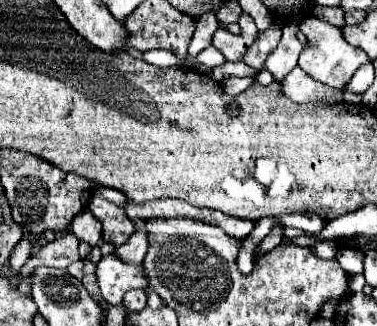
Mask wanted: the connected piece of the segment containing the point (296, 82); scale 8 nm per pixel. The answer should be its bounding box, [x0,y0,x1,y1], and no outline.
[280,66,344,104]

